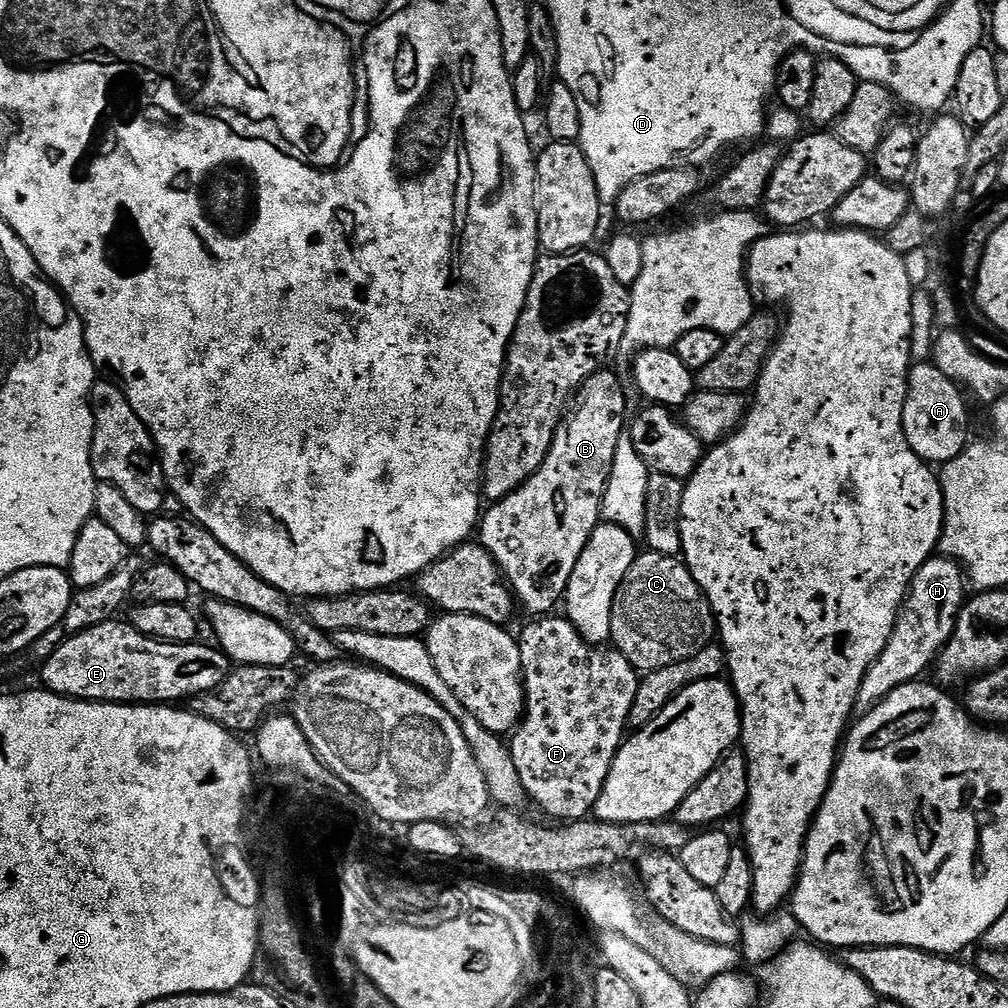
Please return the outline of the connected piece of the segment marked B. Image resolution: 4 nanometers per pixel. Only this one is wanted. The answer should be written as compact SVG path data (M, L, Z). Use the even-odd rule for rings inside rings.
M601 370L595 372L590 378L586 378L586 382L576 391L574 399L571 401L570 407L567 409L566 415L560 421L560 429L556 431L554 442L550 446L550 450L546 454L546 458L542 462L542 466L520 487L515 488L513 492L505 498L505 500L497 500L491 505L492 509L483 513L482 519L478 525L478 540L483 544L486 551L496 559L496 565L500 567L504 573L505 581L509 588L512 589L513 596L516 597L519 607L525 608L531 615L536 618L543 617L545 614L551 613L552 608L561 603L564 598L564 591L570 582L570 574L574 574L574 566L578 563L578 557L582 555L582 550L586 550L586 542L590 542L590 534L596 529L596 525L601 523L602 509L604 507L604 491L608 489L608 480L614 475L612 468L616 464L616 451L620 448L620 439L626 436L626 421L628 416L628 400L624 397L624 388L620 385L620 380L614 373L609 370Z

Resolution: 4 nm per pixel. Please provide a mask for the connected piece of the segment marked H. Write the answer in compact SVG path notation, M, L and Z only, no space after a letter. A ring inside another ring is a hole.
M943 554L925 562L918 574L914 574L912 586L896 615L890 642L886 642L886 650L882 650L882 654L878 654L876 661L866 670L866 678L856 699L857 713L869 712L879 700L890 694L890 690L919 681L923 677L920 675L933 667L936 657L943 652L944 645L952 636L960 609L964 607L964 588L966 577L963 568Z

